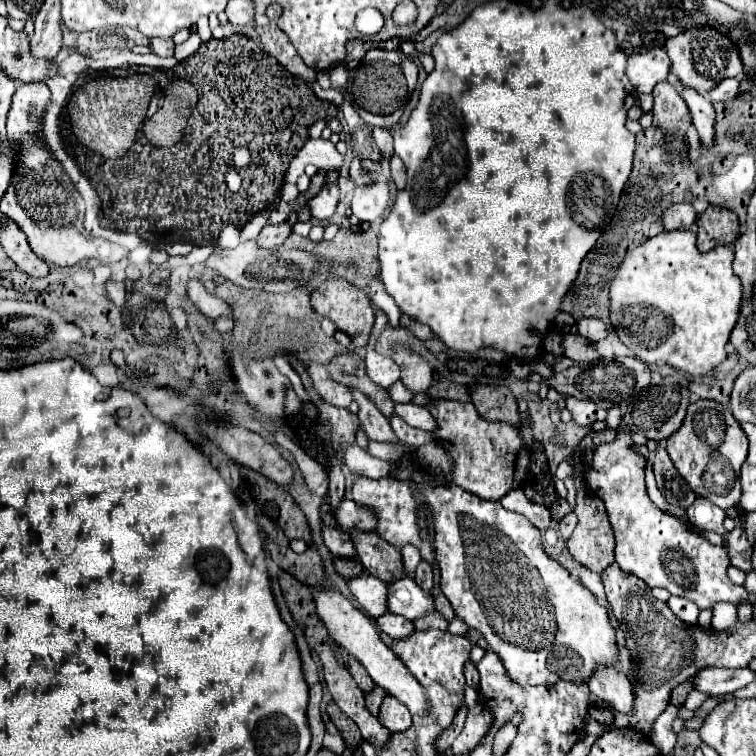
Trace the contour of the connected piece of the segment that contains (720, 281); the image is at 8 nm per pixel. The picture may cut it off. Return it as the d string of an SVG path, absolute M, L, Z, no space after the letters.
M695 229L665 231L629 251L617 277L611 281L611 321L617 325L621 341L631 349L639 349L637 357L645 365L665 361L689 375L707 375L713 371L727 359L725 347L743 303L743 287L737 275L733 275L733 259L731 247L701 253L697 249Z

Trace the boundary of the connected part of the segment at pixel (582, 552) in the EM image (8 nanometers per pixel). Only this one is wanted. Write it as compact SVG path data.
M579 489L577 491L577 505L575 505L575 515L579 517L579 523L573 531L573 535L567 541L567 549L569 553L587 569L601 573L607 565L611 565L615 561L613 557L613 547L615 547L615 539L613 539L613 529L605 511L603 501L589 489Z

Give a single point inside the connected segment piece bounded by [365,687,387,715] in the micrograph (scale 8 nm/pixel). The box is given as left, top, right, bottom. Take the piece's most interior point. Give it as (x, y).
(374, 700)

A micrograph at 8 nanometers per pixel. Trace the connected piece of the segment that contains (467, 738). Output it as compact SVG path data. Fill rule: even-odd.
M477 705L477 707L469 709L465 727L463 727L461 735L453 741L453 747L451 747L453 753L455 755L471 753L473 747L477 747L479 741L487 735L487 731L491 729L491 723L493 723L493 713L487 707Z

